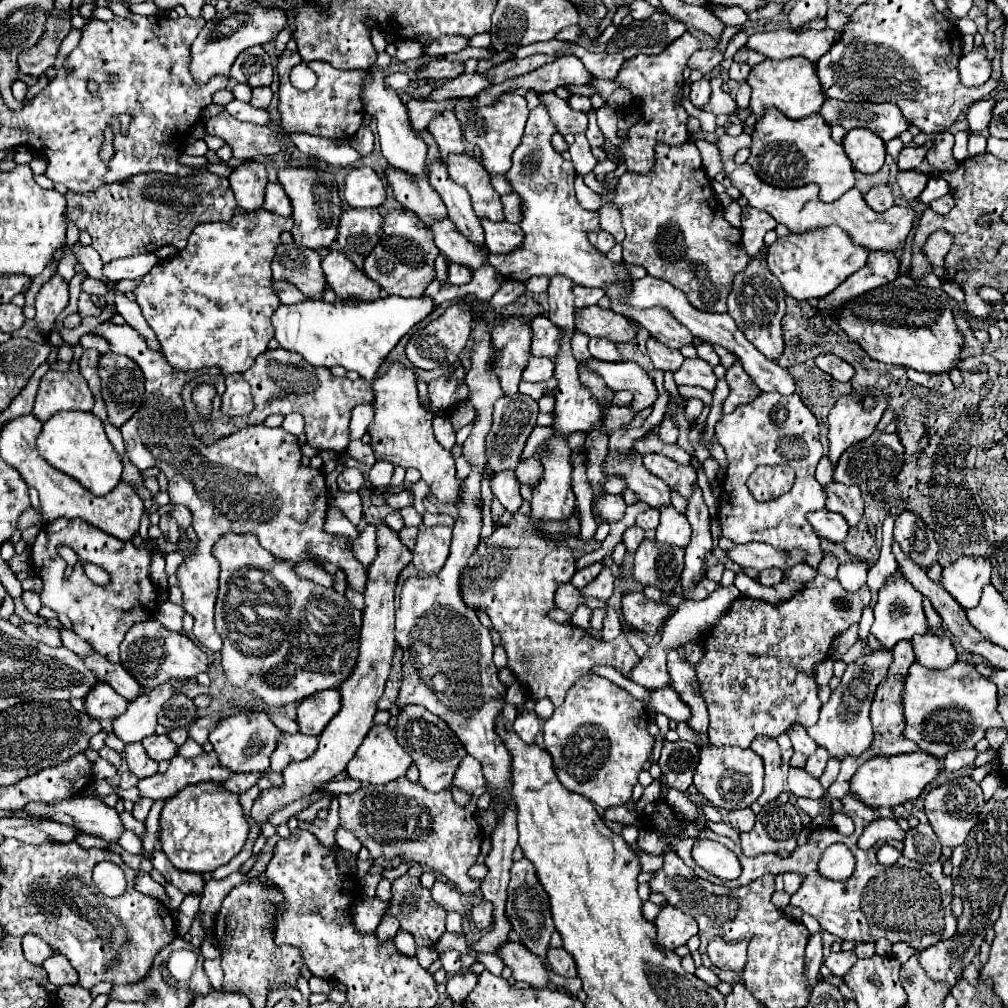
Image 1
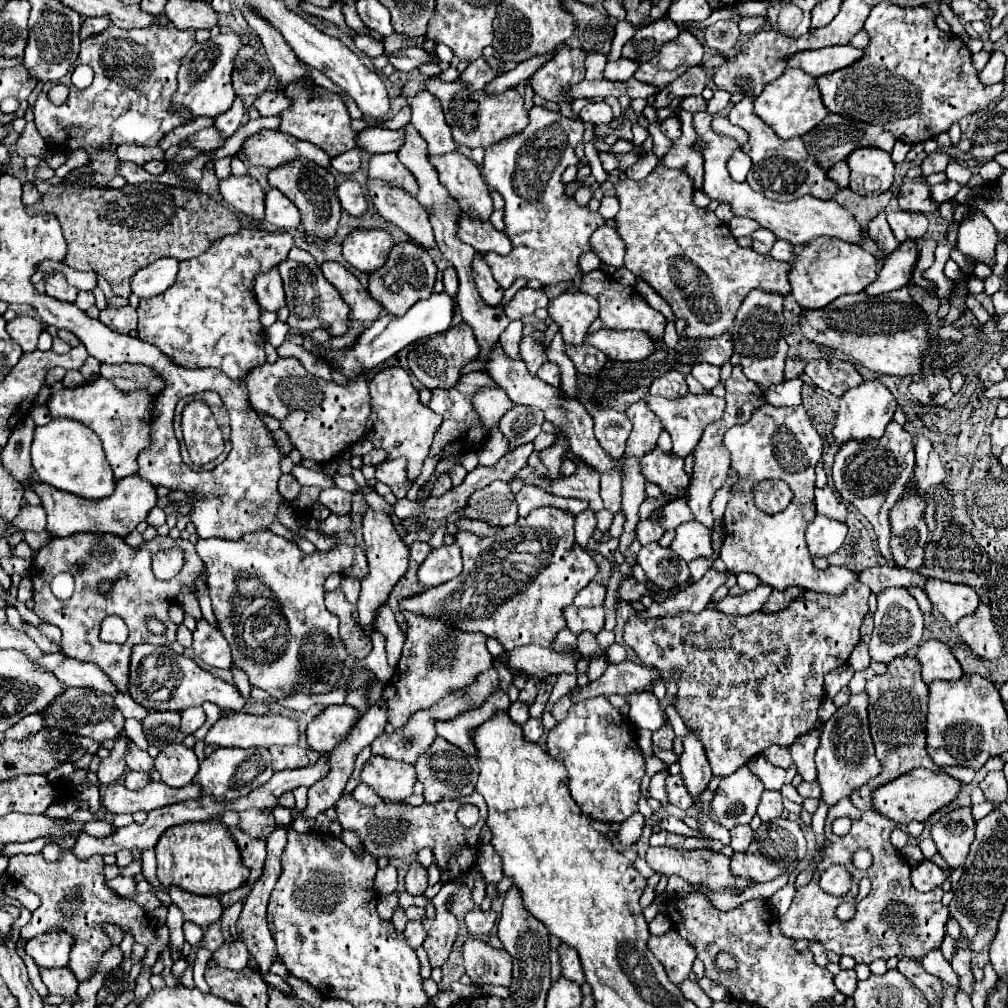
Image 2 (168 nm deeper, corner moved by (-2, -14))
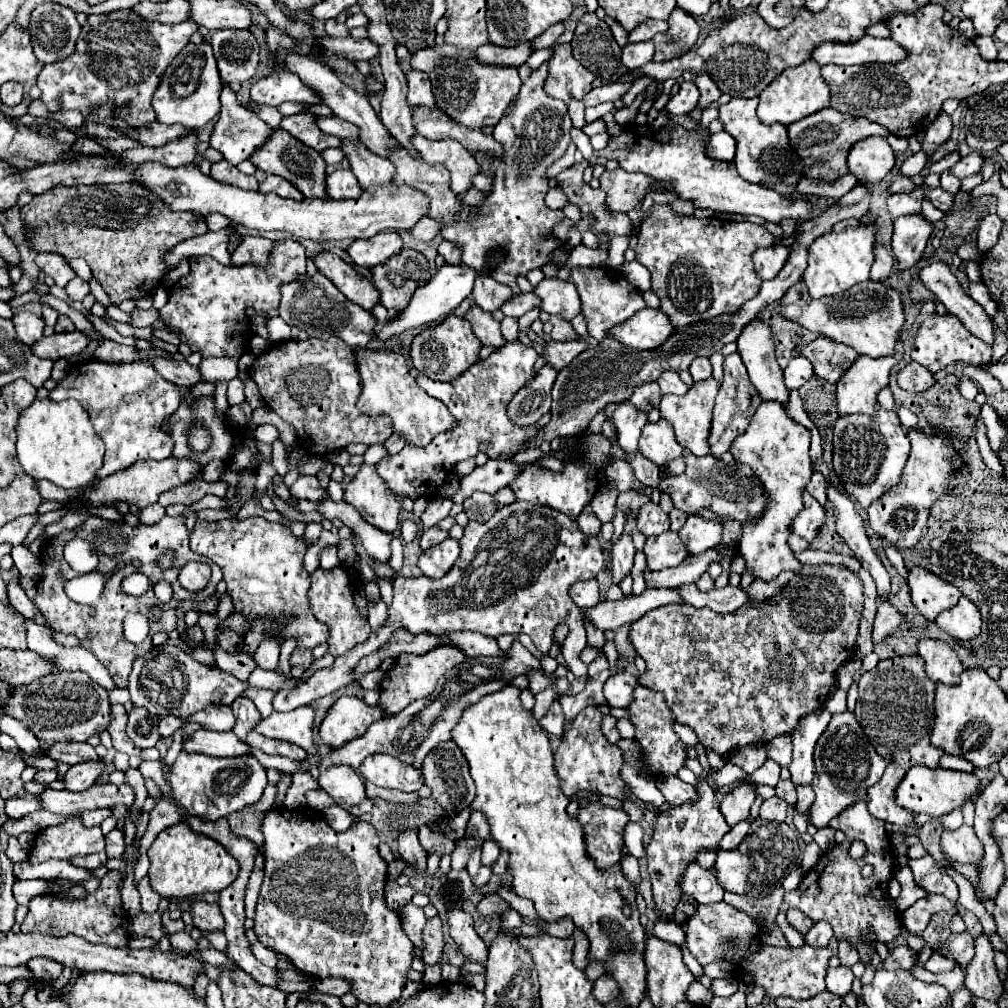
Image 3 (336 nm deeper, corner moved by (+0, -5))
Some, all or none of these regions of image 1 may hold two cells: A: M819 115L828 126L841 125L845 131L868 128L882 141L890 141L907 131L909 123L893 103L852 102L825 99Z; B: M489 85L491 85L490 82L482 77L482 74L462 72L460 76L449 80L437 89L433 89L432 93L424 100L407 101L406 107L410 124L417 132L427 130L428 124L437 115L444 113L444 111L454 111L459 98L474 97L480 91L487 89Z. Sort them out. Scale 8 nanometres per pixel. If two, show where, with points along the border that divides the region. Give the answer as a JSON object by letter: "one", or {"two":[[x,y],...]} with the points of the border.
{"A":"one","B":{"two":[[458,98],[441,100],[424,100]]}}

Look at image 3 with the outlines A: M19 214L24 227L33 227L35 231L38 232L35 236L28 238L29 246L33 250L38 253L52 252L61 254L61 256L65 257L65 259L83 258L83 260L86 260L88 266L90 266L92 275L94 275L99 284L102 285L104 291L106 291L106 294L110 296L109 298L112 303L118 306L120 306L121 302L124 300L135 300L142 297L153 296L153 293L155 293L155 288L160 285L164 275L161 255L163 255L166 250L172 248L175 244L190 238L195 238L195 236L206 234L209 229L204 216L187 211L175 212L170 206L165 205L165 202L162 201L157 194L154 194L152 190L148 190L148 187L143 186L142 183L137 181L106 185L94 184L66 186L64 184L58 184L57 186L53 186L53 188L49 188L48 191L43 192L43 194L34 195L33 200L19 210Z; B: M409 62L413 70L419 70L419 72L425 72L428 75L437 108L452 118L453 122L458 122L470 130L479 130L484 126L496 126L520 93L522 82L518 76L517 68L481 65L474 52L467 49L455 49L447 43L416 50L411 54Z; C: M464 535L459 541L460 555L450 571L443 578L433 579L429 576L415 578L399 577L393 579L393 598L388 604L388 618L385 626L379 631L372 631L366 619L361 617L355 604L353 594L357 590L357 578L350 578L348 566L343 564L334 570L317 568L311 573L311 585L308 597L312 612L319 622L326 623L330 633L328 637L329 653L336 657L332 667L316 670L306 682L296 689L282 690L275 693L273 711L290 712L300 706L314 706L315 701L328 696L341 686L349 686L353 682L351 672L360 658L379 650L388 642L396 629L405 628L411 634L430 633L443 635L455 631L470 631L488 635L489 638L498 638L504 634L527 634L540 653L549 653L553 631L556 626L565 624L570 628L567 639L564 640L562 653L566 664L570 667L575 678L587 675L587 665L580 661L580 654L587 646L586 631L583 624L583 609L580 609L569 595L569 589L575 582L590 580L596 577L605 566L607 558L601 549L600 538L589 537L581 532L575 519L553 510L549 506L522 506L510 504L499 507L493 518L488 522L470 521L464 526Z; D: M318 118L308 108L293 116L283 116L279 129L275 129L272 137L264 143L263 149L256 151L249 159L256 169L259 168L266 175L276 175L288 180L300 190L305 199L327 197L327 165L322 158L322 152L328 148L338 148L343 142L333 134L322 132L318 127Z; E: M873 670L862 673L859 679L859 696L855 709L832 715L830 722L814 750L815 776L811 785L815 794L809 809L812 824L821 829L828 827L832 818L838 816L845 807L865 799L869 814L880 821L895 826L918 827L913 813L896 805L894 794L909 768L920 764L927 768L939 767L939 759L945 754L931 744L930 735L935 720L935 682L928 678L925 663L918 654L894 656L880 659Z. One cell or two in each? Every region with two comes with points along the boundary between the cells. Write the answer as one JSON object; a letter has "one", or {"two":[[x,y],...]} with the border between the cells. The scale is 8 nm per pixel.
{"A":"one","B":"one","C":{"two":[[372,631],[365,641],[336,657]]},"D":{"two":[[279,129],[287,130],[304,144],[321,153]]},"E":{"two":[[853,710],[863,734],[884,758],[885,762],[882,775],[866,791],[865,798]]}}

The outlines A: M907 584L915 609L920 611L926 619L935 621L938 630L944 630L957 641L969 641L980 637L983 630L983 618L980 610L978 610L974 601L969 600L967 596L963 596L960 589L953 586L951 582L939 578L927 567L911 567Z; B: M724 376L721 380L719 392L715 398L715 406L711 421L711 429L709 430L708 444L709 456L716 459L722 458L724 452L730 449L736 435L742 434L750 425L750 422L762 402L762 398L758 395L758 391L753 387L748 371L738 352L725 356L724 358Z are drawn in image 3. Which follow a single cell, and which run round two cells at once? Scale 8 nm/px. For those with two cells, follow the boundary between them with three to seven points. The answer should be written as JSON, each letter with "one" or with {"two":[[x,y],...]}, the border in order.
{"A":{"two":[[962,596],[952,607],[944,609],[935,620]]},"B":"one"}

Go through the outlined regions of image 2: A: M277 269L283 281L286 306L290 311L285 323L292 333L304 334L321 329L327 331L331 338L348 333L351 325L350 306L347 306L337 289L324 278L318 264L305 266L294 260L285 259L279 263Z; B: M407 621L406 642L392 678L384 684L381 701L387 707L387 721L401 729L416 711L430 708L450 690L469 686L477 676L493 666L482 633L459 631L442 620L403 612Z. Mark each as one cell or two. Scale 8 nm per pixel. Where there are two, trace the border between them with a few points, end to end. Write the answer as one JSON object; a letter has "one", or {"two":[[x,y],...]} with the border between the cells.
{"A":"one","B":"one"}

